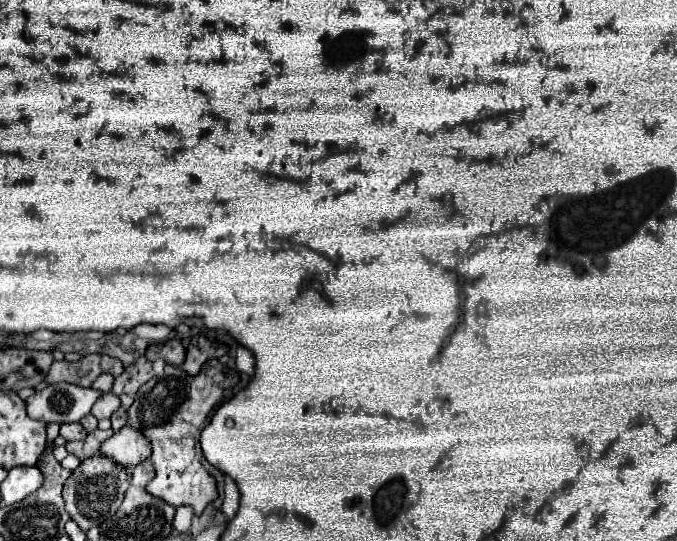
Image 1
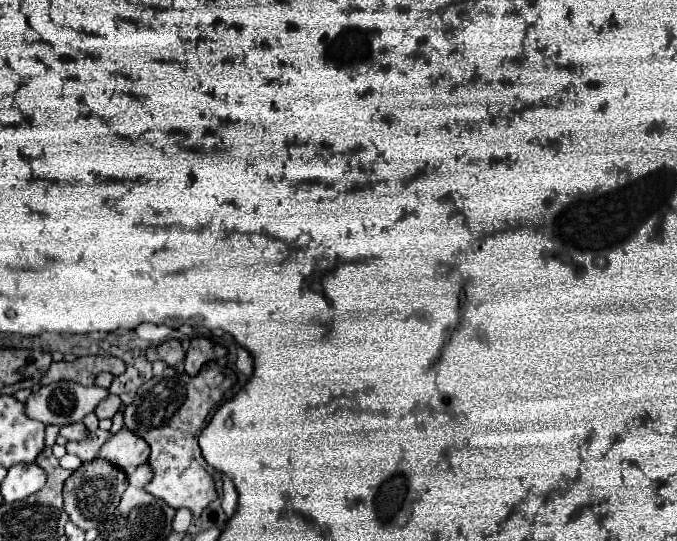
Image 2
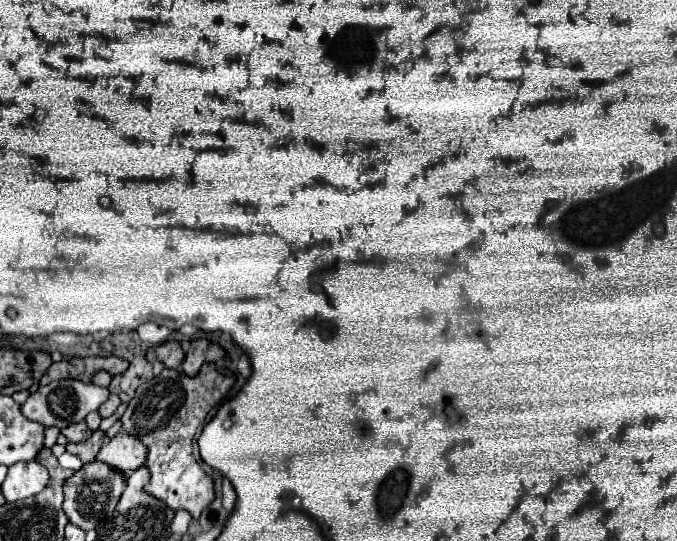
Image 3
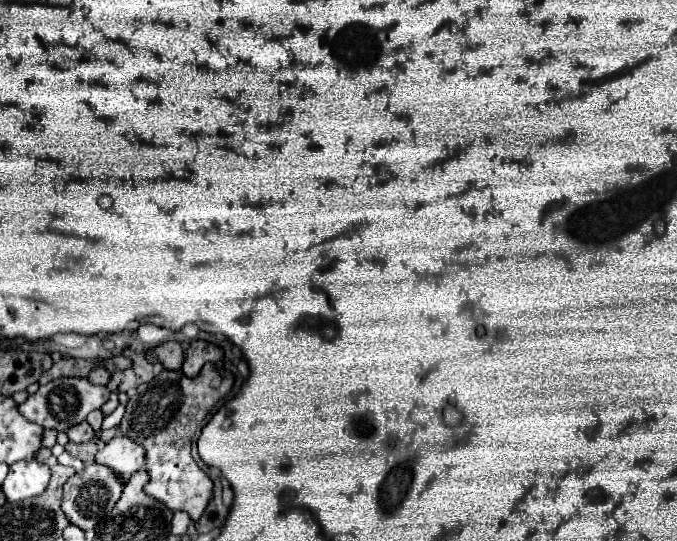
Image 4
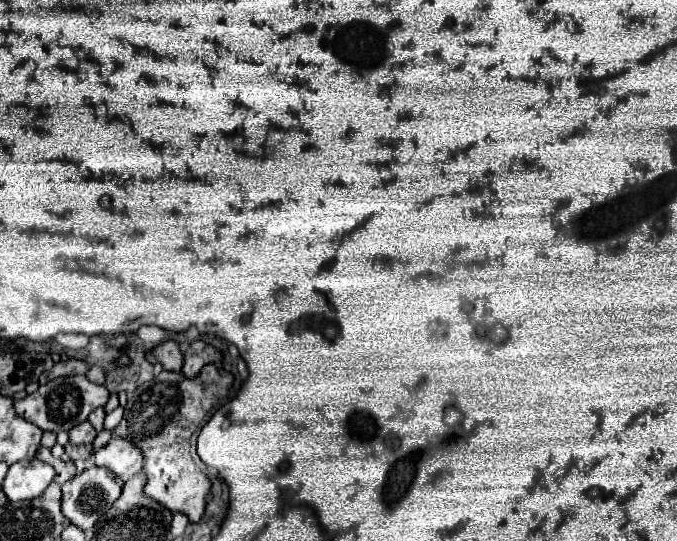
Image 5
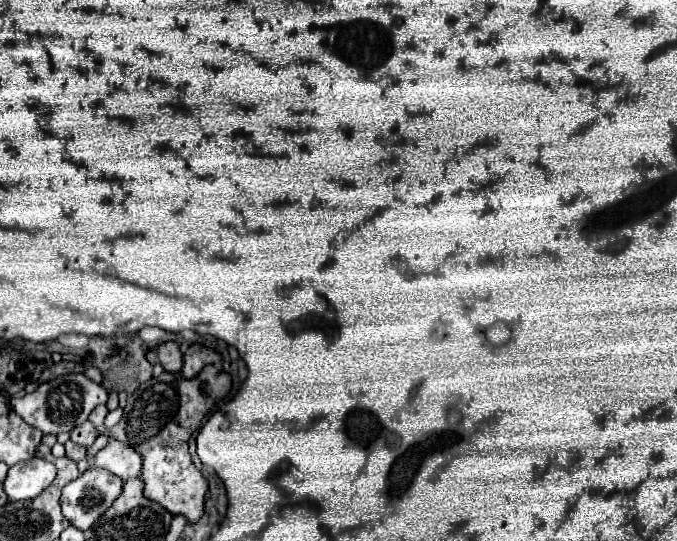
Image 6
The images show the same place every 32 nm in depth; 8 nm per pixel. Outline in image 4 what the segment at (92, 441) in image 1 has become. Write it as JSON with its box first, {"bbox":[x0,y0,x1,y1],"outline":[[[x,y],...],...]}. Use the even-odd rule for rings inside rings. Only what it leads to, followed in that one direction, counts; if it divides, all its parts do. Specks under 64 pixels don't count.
{"bbox":[66,434,98,462],"outline":[[[98,434],[90,442],[84,442],[84,444],[72,444],[72,442],[68,442],[66,444],[66,452],[70,452],[76,458],[80,458],[82,462],[92,462],[94,456],[96,456],[96,452],[98,452]]]}

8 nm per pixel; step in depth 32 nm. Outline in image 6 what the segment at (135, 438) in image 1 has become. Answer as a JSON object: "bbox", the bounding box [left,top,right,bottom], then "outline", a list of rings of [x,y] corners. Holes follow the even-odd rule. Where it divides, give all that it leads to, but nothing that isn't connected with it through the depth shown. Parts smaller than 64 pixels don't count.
{"bbox":[94,440,142,480],"outline":[[[110,440],[96,456],[94,456],[96,468],[106,468],[112,474],[116,474],[122,480],[140,476],[142,470],[142,456],[130,446],[120,440]]]}

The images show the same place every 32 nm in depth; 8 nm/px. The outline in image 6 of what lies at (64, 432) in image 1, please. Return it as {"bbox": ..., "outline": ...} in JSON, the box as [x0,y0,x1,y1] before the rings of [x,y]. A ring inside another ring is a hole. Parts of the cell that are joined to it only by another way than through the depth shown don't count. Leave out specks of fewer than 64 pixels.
{"bbox":[70,422,99,448],"outline":[[[84,422],[70,432],[70,440],[88,448],[94,444],[99,434],[98,430],[92,426],[92,422]]]}

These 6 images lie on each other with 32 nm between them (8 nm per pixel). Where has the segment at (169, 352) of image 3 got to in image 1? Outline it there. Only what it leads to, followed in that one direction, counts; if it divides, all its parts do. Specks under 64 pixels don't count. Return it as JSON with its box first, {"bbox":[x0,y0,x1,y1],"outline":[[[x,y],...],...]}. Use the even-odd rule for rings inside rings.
{"bbox":[158,338,186,366],"outline":[[[170,338],[170,340],[162,342],[162,344],[158,344],[158,356],[160,356],[162,360],[166,360],[168,364],[180,366],[180,364],[184,362],[186,352],[184,352],[184,346],[180,344],[180,340]]]}

